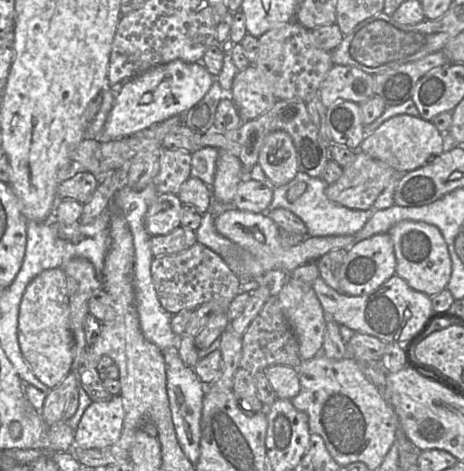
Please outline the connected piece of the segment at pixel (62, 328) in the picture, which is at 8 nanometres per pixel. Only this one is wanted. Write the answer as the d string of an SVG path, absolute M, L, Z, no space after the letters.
M62 268L44 270L27 285L19 308L18 342L34 375L49 388L56 388L72 370L69 296Z

